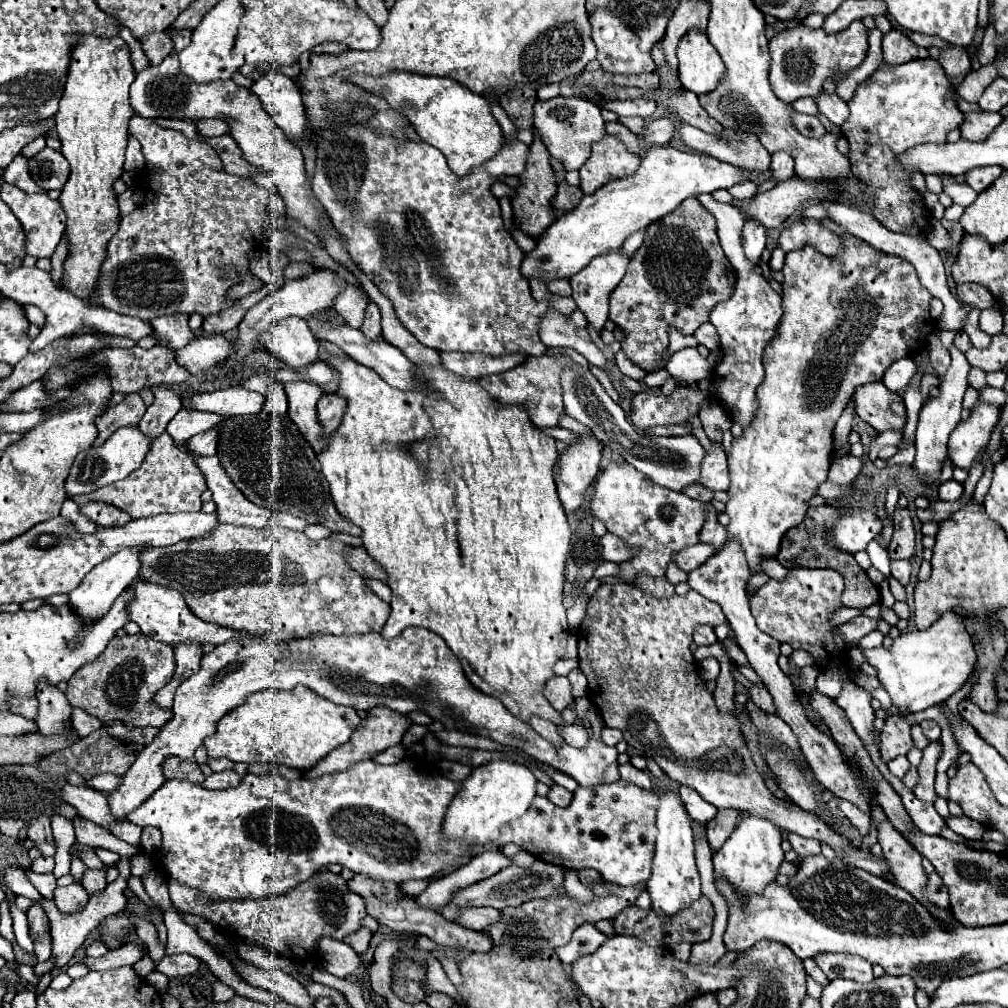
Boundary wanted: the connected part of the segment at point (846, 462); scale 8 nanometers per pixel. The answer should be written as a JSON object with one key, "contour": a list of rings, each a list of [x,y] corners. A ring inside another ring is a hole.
{"contour":[[[851,454],[845,455],[831,464],[829,469],[829,481],[833,483],[851,483],[857,473],[861,471],[863,457],[854,457]]]}

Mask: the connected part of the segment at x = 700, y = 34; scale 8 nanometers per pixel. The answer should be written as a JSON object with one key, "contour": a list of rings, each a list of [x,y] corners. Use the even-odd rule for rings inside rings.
{"contour":[[[689,31],[677,47],[679,79],[695,95],[711,93],[725,75],[725,65],[705,31]]]}

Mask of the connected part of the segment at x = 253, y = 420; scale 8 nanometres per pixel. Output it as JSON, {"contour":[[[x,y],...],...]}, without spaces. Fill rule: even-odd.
{"contour":[[[261,411],[255,415],[243,415],[243,417],[223,417],[223,421],[219,421],[213,429],[219,435],[219,439],[217,439],[219,463],[225,469],[225,473],[229,475],[229,479],[237,485],[237,489],[243,491],[243,495],[249,501],[253,501],[261,507],[267,507],[271,511],[283,511],[283,513],[291,513],[295,517],[303,517],[309,523],[325,525],[333,533],[347,533],[347,535],[361,537],[363,531],[359,527],[355,527],[349,519],[345,519],[335,509],[333,499],[329,495],[327,479],[321,473],[315,451],[311,449],[307,439],[303,439],[299,429],[295,427],[295,423],[291,423],[291,419],[287,415],[279,417],[279,415],[267,415],[267,411]]]}

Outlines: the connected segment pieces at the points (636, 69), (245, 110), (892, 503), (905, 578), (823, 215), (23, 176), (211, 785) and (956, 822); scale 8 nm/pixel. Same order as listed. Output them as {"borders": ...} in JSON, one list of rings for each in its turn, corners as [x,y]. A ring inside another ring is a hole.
{"borders":[[[[597,9],[591,13],[593,41],[597,45],[597,61],[609,73],[649,73],[655,63],[649,53],[639,51],[637,35],[611,11]]],[[[171,53],[163,59],[161,65],[157,67],[147,67],[145,71],[135,75],[135,81],[131,83],[131,105],[135,113],[141,117],[175,117],[175,119],[209,119],[217,117],[229,123],[231,127],[231,137],[239,143],[243,157],[247,163],[255,167],[263,167],[267,173],[271,173],[275,187],[279,189],[285,207],[287,207],[287,217],[309,229],[311,233],[331,233],[335,235],[343,247],[347,247],[347,241],[339,231],[333,227],[331,219],[327,217],[325,207],[317,201],[317,197],[311,191],[305,165],[303,165],[303,155],[301,149],[279,131],[275,121],[263,111],[261,99],[247,87],[241,87],[233,83],[231,79],[227,81],[215,81],[215,83],[203,83],[197,85],[189,81],[181,71],[179,71],[179,61],[177,53]]],[[[896,485],[888,488],[885,505],[886,505],[886,512],[887,512],[888,518],[891,521],[893,521],[893,513],[896,509],[899,496],[900,496],[900,492]]],[[[893,561],[891,563],[891,575],[903,585],[907,587],[911,581],[911,563],[909,561]]],[[[819,201],[819,203],[815,203],[815,205],[809,205],[809,207],[805,207],[803,209],[803,215],[805,217],[813,217],[813,219],[829,219],[829,215],[827,215],[827,211],[825,211],[825,207],[823,207],[823,203]]],[[[23,153],[17,155],[17,157],[9,163],[9,167],[5,167],[3,181],[11,183],[11,185],[17,185],[19,189],[23,189],[23,191],[27,191],[27,193],[37,193],[37,191],[41,191],[41,189],[35,185],[35,181],[31,179],[31,175],[29,175],[27,157],[25,157]]],[[[227,769],[221,773],[211,773],[209,777],[205,777],[205,781],[201,785],[205,789],[227,789],[227,787],[237,785],[239,781],[241,781],[241,777],[233,769]]],[[[951,815],[951,817],[947,819],[947,827],[949,827],[949,829],[953,829],[955,833],[963,835],[963,837],[965,837],[965,839],[969,839],[969,841],[979,841],[979,839],[981,839],[981,835],[985,833],[985,827],[983,827],[981,823],[973,821],[973,819],[965,817],[965,815],[961,815],[961,817]]]]}

